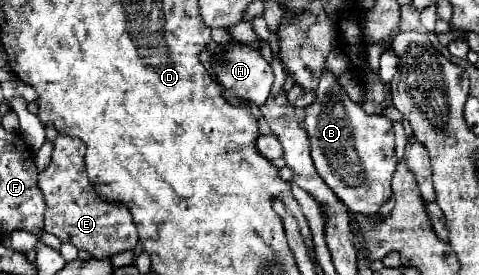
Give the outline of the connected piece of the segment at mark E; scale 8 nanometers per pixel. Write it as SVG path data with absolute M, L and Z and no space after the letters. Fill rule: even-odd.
M58 134L50 164L38 176L38 188L42 190L46 202L44 232L64 238L64 242L74 244L78 250L88 250L94 258L104 258L124 250L134 250L138 242L138 232L132 214L128 212L128 208L124 208L124 204L104 200L90 186L84 166L82 140Z

